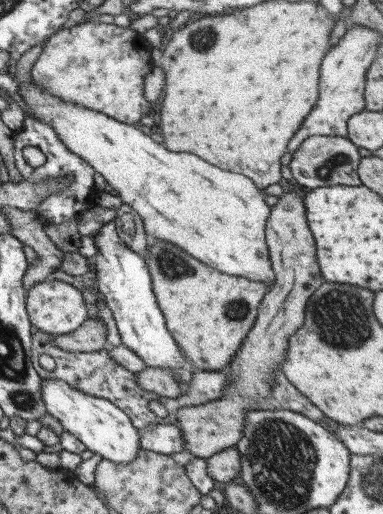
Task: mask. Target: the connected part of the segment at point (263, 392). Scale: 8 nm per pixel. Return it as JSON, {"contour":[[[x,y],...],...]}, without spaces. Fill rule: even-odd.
{"contour":[[[294,191],[282,192],[276,203],[270,206],[264,231],[274,281],[262,296],[254,323],[228,365],[233,373],[228,374],[225,395],[217,401],[180,407],[175,412],[184,451],[204,460],[222,449],[234,447],[242,436],[244,416],[248,411],[254,411],[253,403],[270,399],[270,379],[273,379],[276,366],[280,369],[282,365],[288,336],[302,325],[308,297],[322,283],[314,257],[314,241],[306,227],[304,204]]]}

